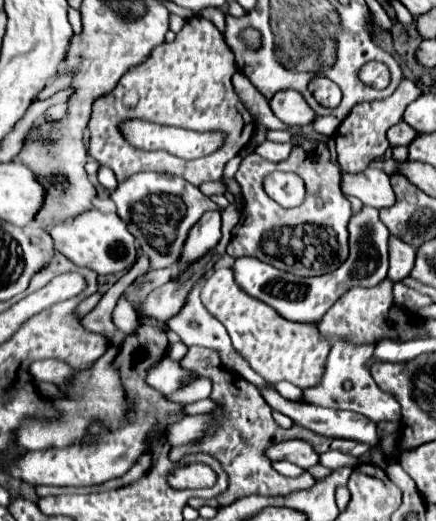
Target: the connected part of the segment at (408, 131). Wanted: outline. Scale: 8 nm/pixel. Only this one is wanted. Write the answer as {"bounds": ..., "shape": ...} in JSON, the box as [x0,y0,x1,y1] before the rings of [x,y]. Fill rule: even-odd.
{"bounds":[387,121,417,147],"shape":[[[399,121],[397,125],[393,125],[389,129],[387,137],[389,137],[389,141],[391,141],[393,147],[397,147],[397,145],[409,145],[417,137],[417,131],[411,129],[411,125],[407,125],[405,121]]]}

